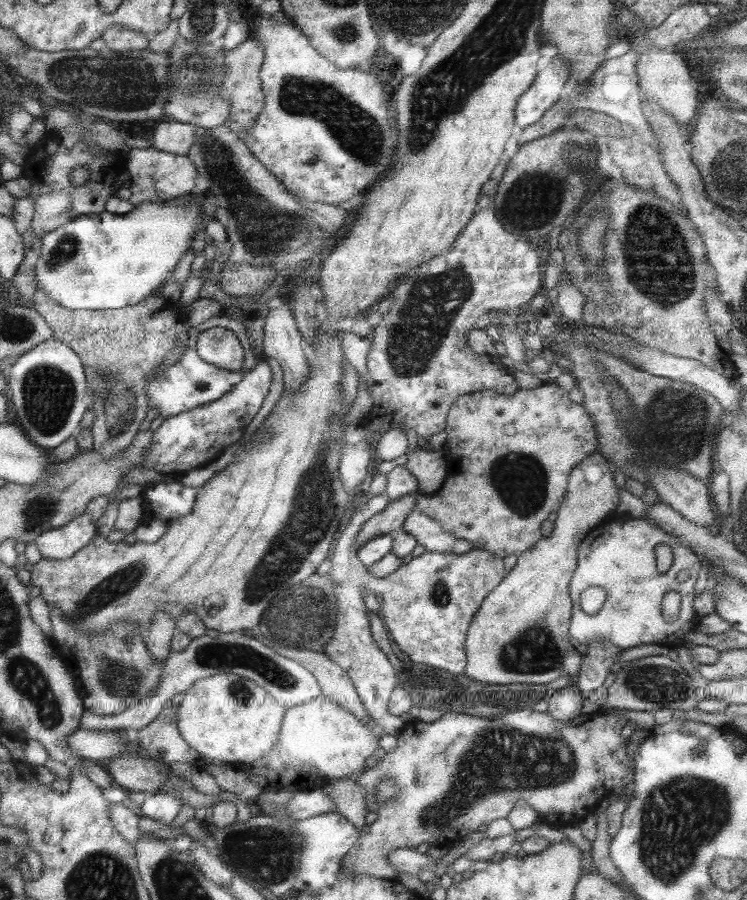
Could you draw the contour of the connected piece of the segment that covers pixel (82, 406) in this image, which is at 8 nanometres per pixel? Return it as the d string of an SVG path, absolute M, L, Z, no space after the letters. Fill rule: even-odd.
M47 339L18 356L9 370L7 388L17 427L39 449L55 448L79 431L87 410L85 374L77 354L62 342Z

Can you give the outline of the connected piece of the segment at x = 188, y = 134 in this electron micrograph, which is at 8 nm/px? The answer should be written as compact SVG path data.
M157 120L150 141L153 148L166 154L186 156L193 144L195 127L175 121Z

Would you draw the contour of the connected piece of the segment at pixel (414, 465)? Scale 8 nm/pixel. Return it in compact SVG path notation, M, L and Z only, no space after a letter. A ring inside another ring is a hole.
M418 446L407 451L404 467L415 477L420 494L433 495L446 474L446 462L440 450L421 449Z

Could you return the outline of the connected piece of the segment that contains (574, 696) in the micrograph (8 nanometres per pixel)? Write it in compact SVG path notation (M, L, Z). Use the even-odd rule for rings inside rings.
M572 684L560 690L555 690L546 701L547 714L556 721L571 721L580 714L579 710L584 701L582 695Z

